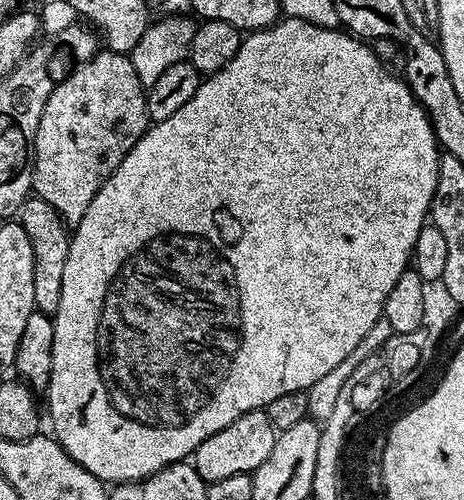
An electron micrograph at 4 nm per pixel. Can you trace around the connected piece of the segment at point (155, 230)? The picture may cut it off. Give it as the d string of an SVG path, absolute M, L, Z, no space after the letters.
M283 17L283 18L282 18L282 19L281 19L281 20L279 20L279 21L277 21L277 22L275 22L275 23L274 23L274 25L272 25L272 26L266 26L266 27L264 27L264 28L263 28L263 29L262 29L262 30L256 30L256 31L253 31L253 32L250 32L250 33L247 33L247 34L246 34L246 35L245 35L245 37L243 37L243 38L242 38L242 39L241 39L241 42L240 42L240 44L239 44L239 50L238 50L238 51L237 51L237 52L235 52L235 55L234 55L234 56L232 56L232 58L231 58L231 59L230 59L230 60L228 60L228 62L227 62L227 63L226 63L226 64L224 64L224 66L223 66L223 67L221 67L221 68L219 68L219 69L218 69L218 70L217 70L217 71L215 71L215 72L214 72L214 73L212 73L212 74L210 74L210 75L209 75L209 76L206 76L206 77L203 77L203 80L202 80L202 83L201 83L201 84L200 84L200 88L196 88L196 96L192 96L192 100L188 100L188 104L184 104L184 105L182 105L182 107L180 107L180 109L179 109L179 110L177 110L177 112L176 112L176 113L174 113L174 114L173 114L173 115L172 115L172 116L168 116L168 120L160 120L160 121L159 121L159 122L156 122L156 123L153 123L153 125L151 125L151 126L150 126L150 127L149 127L149 129L147 129L147 132L146 132L146 135L144 135L144 137L142 137L142 138L141 138L141 139L140 139L140 140L139 140L139 141L138 141L138 142L137 142L137 143L136 143L136 145L134 145L134 147L133 147L133 148L132 148L132 152L128 152L128 156L124 156L124 157L123 157L123 158L122 158L122 163L121 163L121 164L119 164L119 165L118 165L118 166L117 166L117 168L115 168L115 169L114 169L114 171L113 171L113 172L112 172L112 176L111 176L111 177L110 177L110 179L109 179L109 180L108 180L108 181L107 181L107 182L105 182L105 184L104 184L104 185L102 185L102 187L101 187L101 188L100 188L100 192L96 192L96 196L95 196L95 197L94 197L94 199L93 199L93 200L92 200L92 204L88 204L88 212L84 212L84 216L83 216L83 217L82 217L82 219L81 219L81 220L80 220L80 224L79 224L79 225L78 225L78 226L75 226L75 227L73 227L73 230L72 230L72 237L71 237L71 239L70 239L70 247L69 247L69 248L68 248L68 264L64 264L64 288L60 288L60 308L59 308L59 309L58 309L58 311L56 311L56 313L54 313L54 315L53 315L53 316L52 316L52 317L53 317L53 320L54 320L54 347L53 347L53 348L52 348L52 372L51 372L51 373L50 373L50 385L49 385L49 387L48 387L48 395L49 395L49 394L50 394L50 422L51 422L51 424L52 424L52 425L54 425L54 430L53 430L53 429L52 429L52 434L53 434L53 437L55 437L55 438L57 438L57 439L58 439L58 443L60 443L60 444L61 444L61 446L63 446L63 447L64 447L64 448L65 448L65 450L66 450L66 451L67 451L67 452L68 452L68 456L72 456L72 460L76 460L76 464L80 464L80 465L81 465L81 466L83 466L83 467L84 467L84 468L88 468L88 472L92 472L92 476L96 476L96 477L97 477L97 478L99 478L99 480L100 480L100 481L101 481L101 482L104 482L104 483L107 483L107 484L117 484L117 483L119 483L119 482L140 482L140 481L142 481L142 479L143 479L143 478L149 478L149 477L150 477L150 475L151 475L151 474L155 474L155 473L156 473L156 472L160 472L160 471L161 471L161 470L163 470L163 469L164 469L164 468L165 468L165 466L170 466L170 465L172 465L172 463L174 463L174 462L185 462L185 461L187 461L187 459L189 459L189 458L190 458L190 457L191 457L191 455L193 455L193 452L194 452L194 450L195 450L195 449L196 449L196 448L200 448L200 444L204 444L204 440L208 440L208 436L212 436L212 435L213 435L213 434L215 434L215 433L216 433L216 432L220 432L220 428L228 428L228 424L232 424L232 423L233 423L233 422L235 422L235 421L236 421L236 420L237 420L237 419L238 419L238 418L239 418L239 416L240 416L240 415L241 415L241 414L247 414L247 413L248 413L248 412L252 412L252 411L253 411L253 410L260 410L260 409L263 409L263 408L265 408L265 407L266 407L266 405L268 405L268 403L270 403L270 402L271 402L271 401L272 401L272 400L276 400L276 396L284 396L284 392L296 392L296 391L297 391L297 390L304 390L304 391L308 391L308 389L309 389L309 388L310 388L310 386L312 386L312 385L314 385L314 384L316 384L316 382L317 382L317 381L318 381L318 380L320 380L320 378L321 378L321 377L324 377L324 376L326 376L326 375L327 375L327 374L328 374L328 372L330 372L330 371L331 371L331 370L332 370L332 368L336 368L336 366L337 366L337 365L338 365L338 364L340 364L340 362L341 362L341 361L342 361L342 360L344 360L344 358L345 358L345 357L346 357L346 356L349 356L349 355L351 355L351 353L352 353L352 350L353 350L353 349L354 349L354 348L356 348L356 346L357 346L357 344L358 344L358 343L360 343L360 340L363 340L363 338L364 338L364 336L367 336L367 334L368 334L368 332L369 332L369 330L370 330L370 329L371 329L371 328L372 328L372 326L373 326L373 325L374 325L374 324L376 324L376 322L377 322L377 320L378 320L378 318L381 318L381 317L382 317L382 309L383 309L383 308L384 308L384 300L388 300L388 292L392 292L392 288L393 288L393 287L394 287L394 286L395 286L395 284L396 284L396 280L400 280L400 276L401 276L401 275L402 275L402 273L404 273L404 272L405 272L405 271L406 271L406 270L407 270L407 268L408 268L408 267L409 267L409 266L410 266L410 265L411 265L411 262L412 262L412 255L413 255L413 253L414 253L414 245L415 245L415 244L416 244L416 236L420 236L420 228L421 228L421 227L422 227L422 226L425 226L425 225L427 225L427 222L428 222L428 215L429 215L429 213L430 213L430 205L431 205L431 204L432 204L432 200L433 200L433 199L434 199L434 193L435 193L435 192L436 192L436 180L437 180L437 179L438 179L438 159L439 159L439 157L440 157L440 147L439 147L439 144L438 144L438 140L437 140L437 138L435 138L435 136L434 136L434 126L433 126L433 124L432 124L432 123L431 123L431 122L430 122L430 117L428 117L428 116L427 116L427 114L426 114L426 110L425 110L425 108L423 108L423 107L422 107L422 106L421 106L421 104L419 104L419 102L418 102L418 101L417 101L417 100L416 100L416 96L415 96L415 95L414 95L414 93L413 93L413 92L411 92L411 91L410 91L410 86L409 86L409 85L408 85L408 84L407 84L407 82L406 82L406 79L405 79L405 77L402 77L402 76L399 76L399 75L398 75L398 78L397 78L397 76L396 76L396 75L394 75L394 74L393 74L393 72L392 72L392 71L390 71L390 70L393 70L393 69L391 69L391 67L390 67L390 66L389 66L389 65L386 65L386 64L384 64L384 63L382 63L382 61L380 61L380 59L378 59L378 58L377 58L377 56L375 56L375 54L374 54L374 47L373 47L373 45L370 45L370 44L367 44L367 43L366 43L366 42L365 42L365 41L363 41L363 39L361 39L361 38L359 38L359 37L357 37L357 36L355 36L355 35L353 35L353 34L351 34L351 33L349 33L349 32L347 32L347 31L346 31L346 30L345 30L345 29L342 29L342 28L324 28L324 27L323 27L323 26L317 26L317 25L316 25L316 24L308 24L308 23L307 23L307 22L305 22L305 21L304 21L304 20L296 20L296 19L295 19L295 18L288 18L288 17Z

